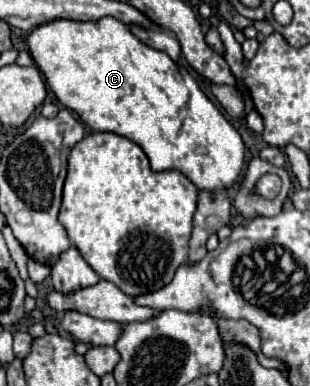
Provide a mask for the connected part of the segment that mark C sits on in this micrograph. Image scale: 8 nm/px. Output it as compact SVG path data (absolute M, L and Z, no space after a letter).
M103 17L97 21L57 19L33 29L27 37L27 45L55 97L75 111L93 131L109 131L131 139L141 145L153 171L179 171L199 191L209 191L213 195L219 189L235 185L245 161L245 145L237 129L209 101L183 65L175 63L167 53L141 43L125 23L115 17Z

